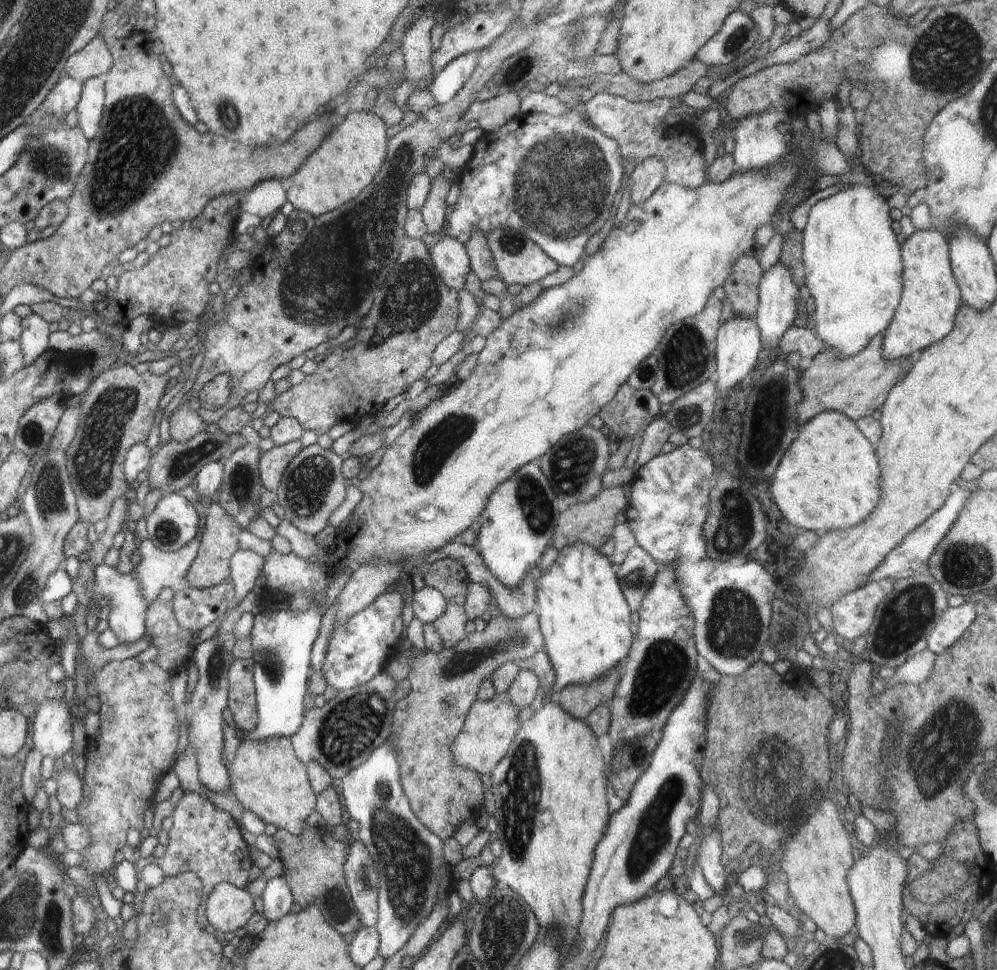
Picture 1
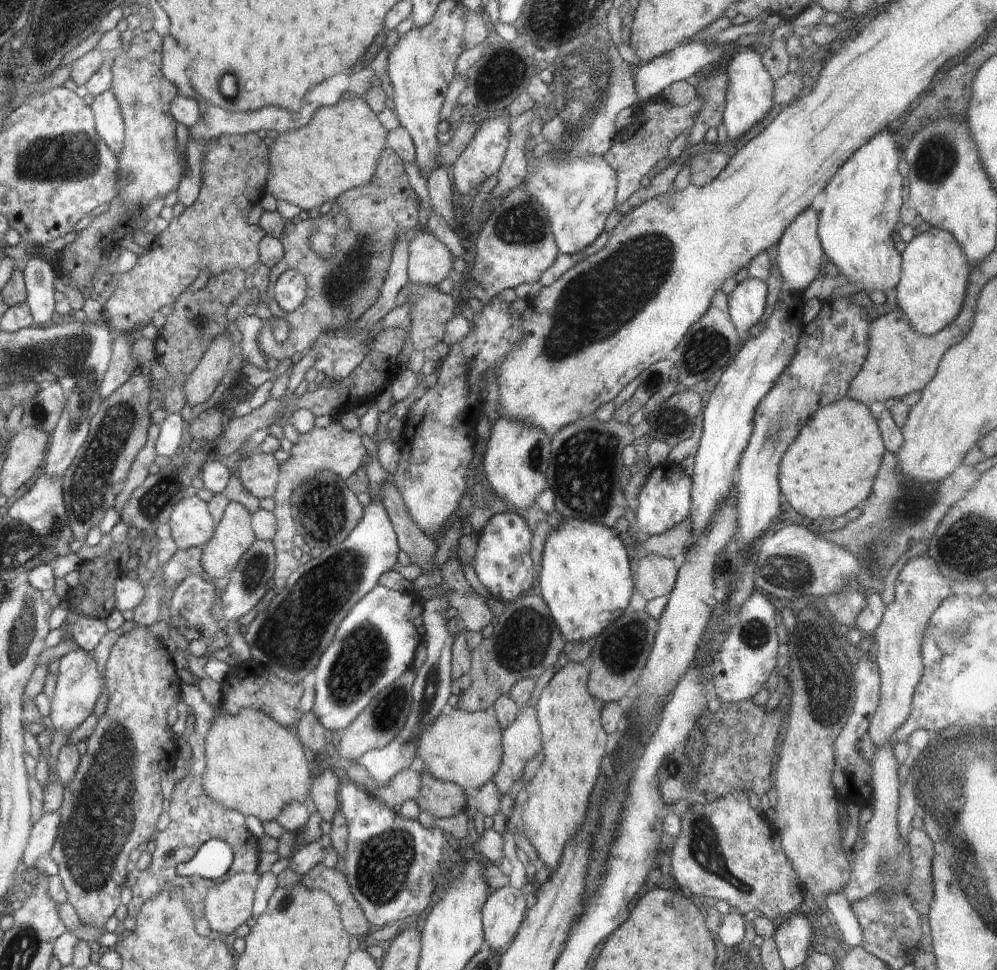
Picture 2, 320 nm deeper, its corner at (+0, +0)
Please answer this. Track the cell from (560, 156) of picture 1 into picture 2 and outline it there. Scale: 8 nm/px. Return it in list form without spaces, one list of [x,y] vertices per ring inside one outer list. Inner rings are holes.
[[[546,154],[543,158],[536,158],[535,164],[531,169],[528,170],[527,178],[524,180],[525,187],[529,193],[532,193],[537,201],[546,209],[549,216],[549,221],[551,222],[551,230],[553,232],[553,237],[555,238],[556,244],[558,245],[560,253],[566,253],[573,255],[583,251],[587,246],[590,246],[600,233],[604,230],[604,223],[608,214],[616,208],[615,204],[615,194],[617,191],[617,176],[616,171],[604,160],[602,155],[587,155],[586,157],[564,157],[560,154]]]

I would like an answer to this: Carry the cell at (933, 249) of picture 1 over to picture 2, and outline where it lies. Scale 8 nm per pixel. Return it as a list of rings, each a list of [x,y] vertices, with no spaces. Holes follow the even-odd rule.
[[[930,227],[925,232],[918,232],[901,254],[902,274],[896,286],[896,307],[902,310],[911,327],[920,334],[931,335],[942,330],[958,316],[962,308],[970,269],[965,252],[951,232],[939,227]]]

